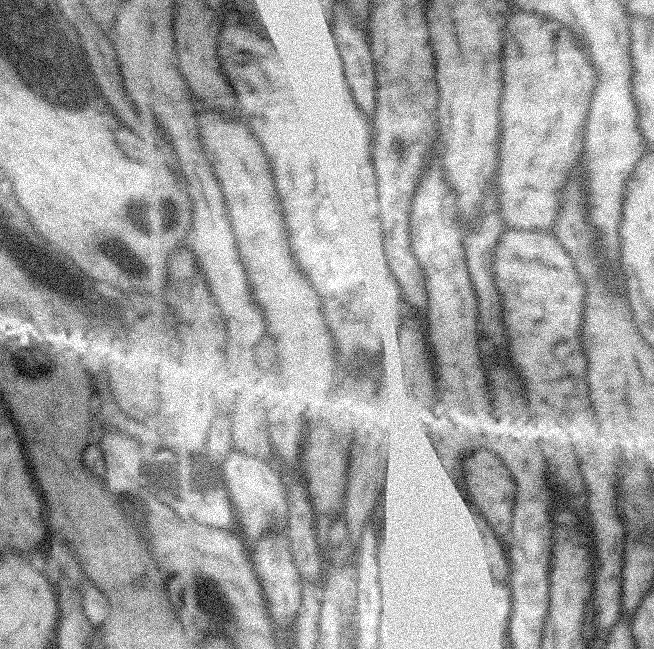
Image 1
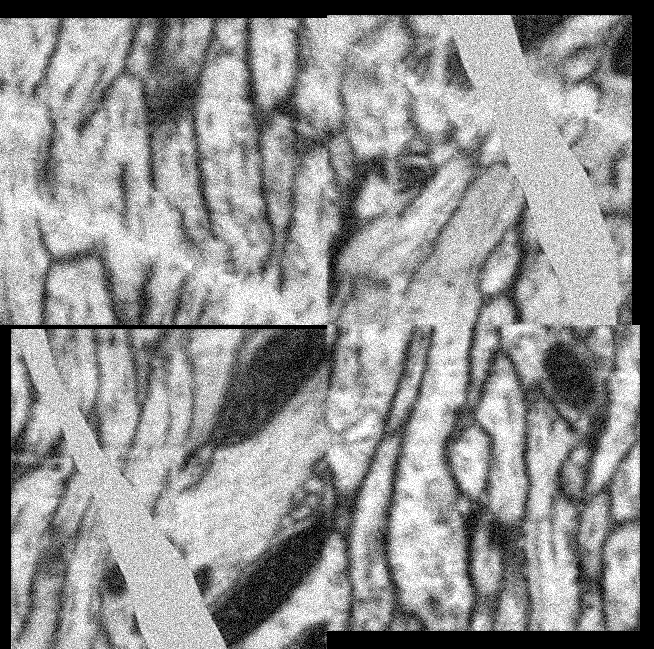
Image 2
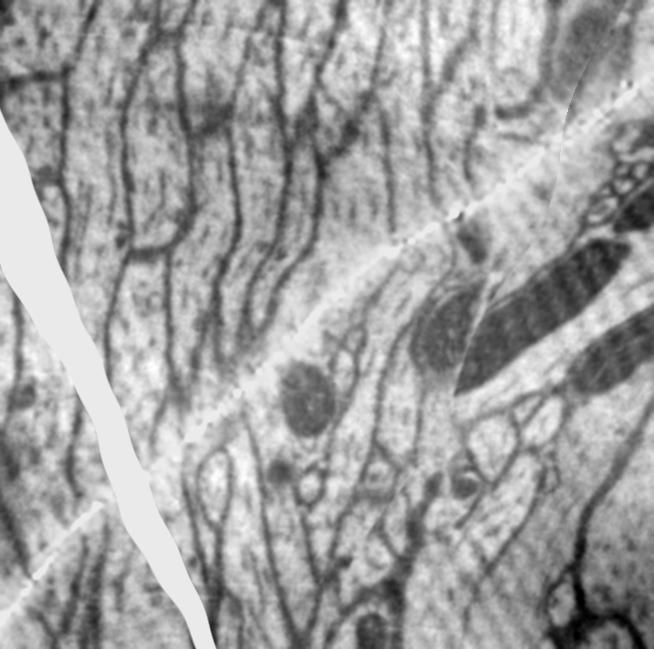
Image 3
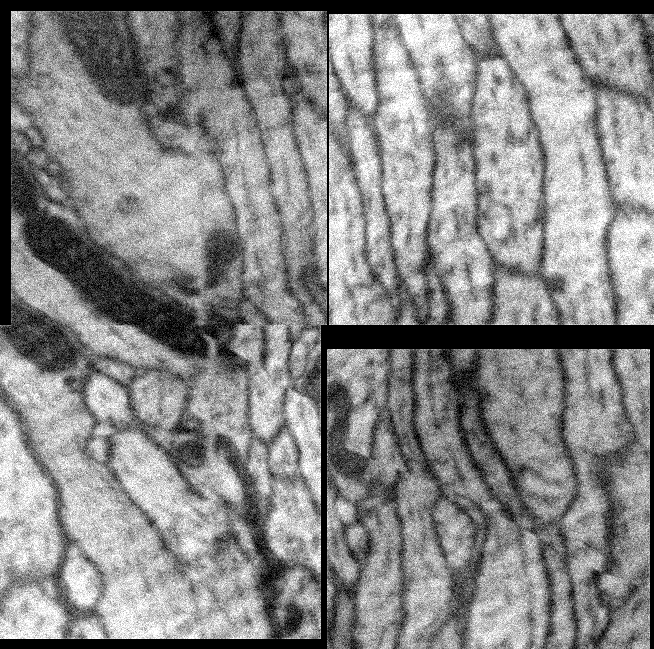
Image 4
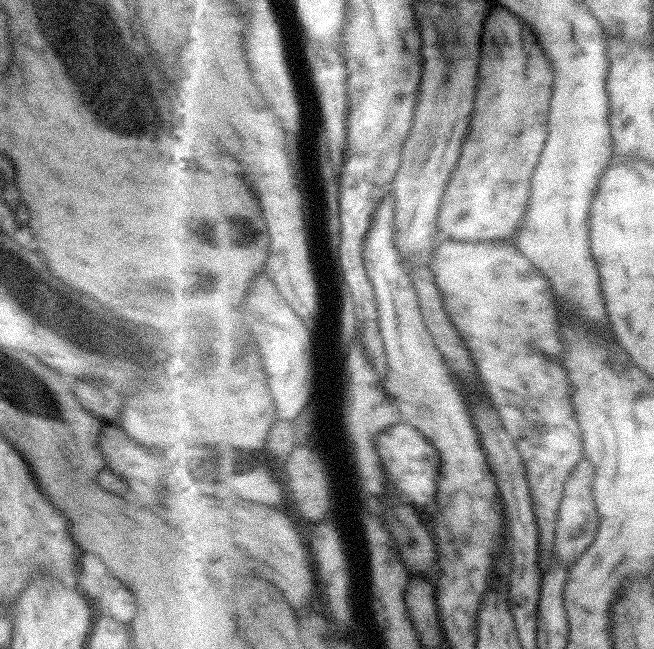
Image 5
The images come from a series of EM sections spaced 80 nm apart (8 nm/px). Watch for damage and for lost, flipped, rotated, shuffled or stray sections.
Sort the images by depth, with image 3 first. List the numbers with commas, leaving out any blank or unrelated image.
3, 4, 2, 5, 1

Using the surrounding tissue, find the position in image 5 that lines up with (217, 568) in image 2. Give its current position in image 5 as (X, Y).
(161, 292)

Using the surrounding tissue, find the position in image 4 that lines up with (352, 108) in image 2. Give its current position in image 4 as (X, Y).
(240, 394)

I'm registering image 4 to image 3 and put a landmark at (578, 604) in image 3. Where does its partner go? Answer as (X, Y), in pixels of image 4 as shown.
(63, 579)

